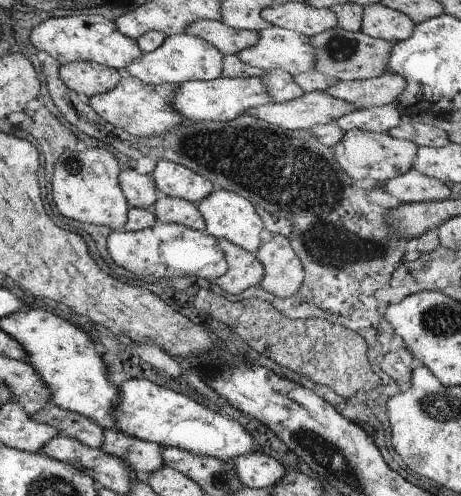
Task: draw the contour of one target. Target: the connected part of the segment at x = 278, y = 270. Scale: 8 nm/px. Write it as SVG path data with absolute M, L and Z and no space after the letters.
M280 235L273 237L255 253L263 267L260 285L273 296L286 299L300 290L304 270L298 256L294 256L288 238Z

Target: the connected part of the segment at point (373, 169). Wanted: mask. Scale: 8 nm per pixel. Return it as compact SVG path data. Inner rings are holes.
M353 129L346 131L342 139L336 142L333 152L336 162L355 183L364 179L386 183L388 180L393 180L412 169L418 148L410 140L398 139L386 133Z

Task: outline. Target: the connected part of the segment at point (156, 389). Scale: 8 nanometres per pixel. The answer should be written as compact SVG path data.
M128 379L118 386L118 392L120 402L116 406L114 420L118 431L128 436L227 462L262 450L238 421L224 417L221 412L210 410L170 388L158 386L147 379Z

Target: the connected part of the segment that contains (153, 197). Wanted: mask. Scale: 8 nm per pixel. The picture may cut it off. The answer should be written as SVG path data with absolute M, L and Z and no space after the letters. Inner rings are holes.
M122 168L119 184L130 209L148 208L157 202L158 191L149 169L148 174L144 176L142 168L140 168L140 174L136 172L136 168L130 168L130 170Z

